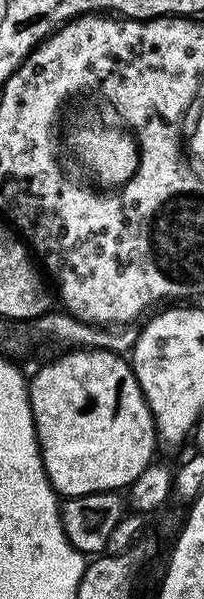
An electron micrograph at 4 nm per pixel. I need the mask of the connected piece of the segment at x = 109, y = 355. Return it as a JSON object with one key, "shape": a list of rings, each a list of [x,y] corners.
{"shape":[[[98,349],[59,354],[39,366],[42,367],[35,372],[34,378],[32,374],[28,382],[30,407],[44,468],[55,491],[66,498],[106,491],[125,491],[155,461],[154,449],[160,446],[154,417],[136,380],[133,366],[121,353]]]}

